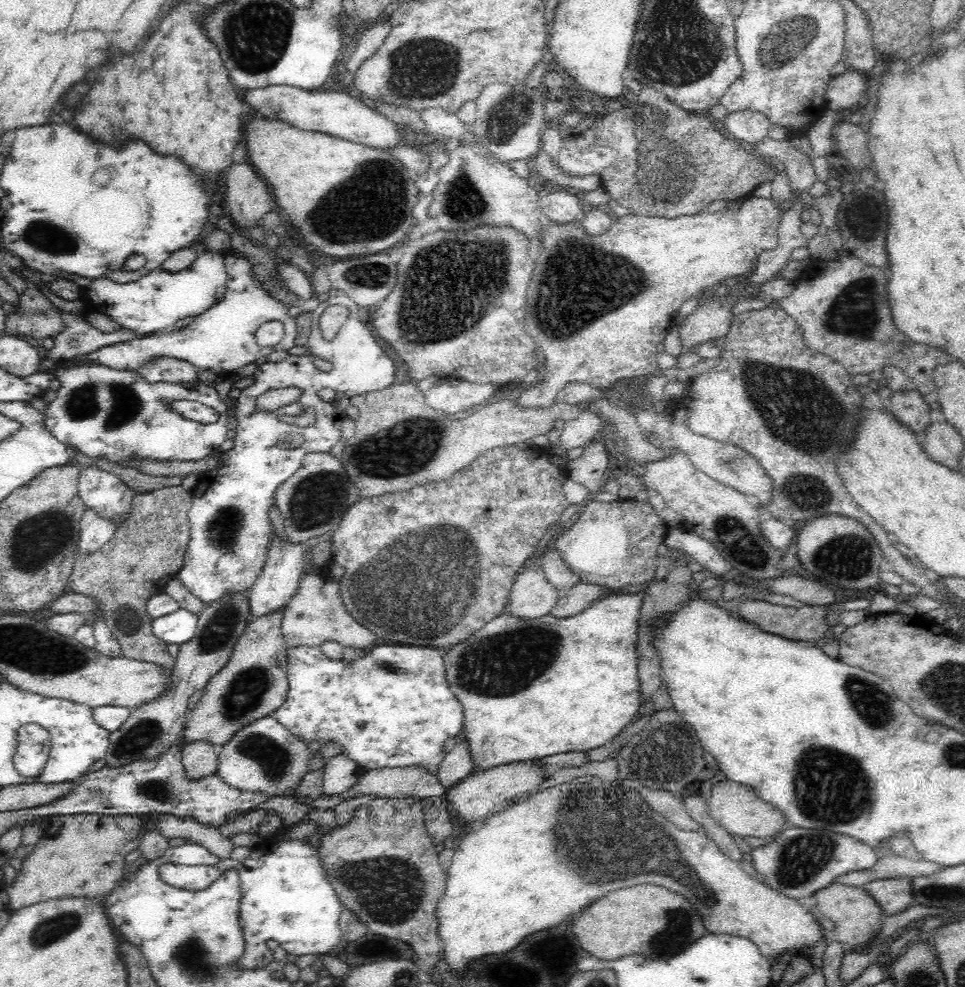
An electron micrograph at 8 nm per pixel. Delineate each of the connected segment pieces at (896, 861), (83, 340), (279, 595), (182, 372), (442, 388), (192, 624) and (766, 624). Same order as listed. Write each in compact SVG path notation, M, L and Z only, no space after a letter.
M885 854L878 856L877 863L869 869L858 872L849 872L840 875L835 882L840 884L854 884L854 886L862 886L876 879L893 879L896 877L914 877L928 876L936 874L941 869L940 865L935 862L914 862L908 858L896 855L894 858L888 858Z
M61 311L61 315L64 321L64 332L53 339L54 347L48 353L48 356L56 363L90 354L102 346L110 346L139 338L130 330L122 329L104 334L104 332L100 332L100 330L89 325L85 321L84 315L72 315L64 311Z
M274 532L264 568L246 594L249 620L276 612L276 610L282 608L282 605L287 605L290 602L292 594L296 592L296 588L298 588L301 581L300 575L304 572L303 569L306 568L303 561L304 550L306 550L306 544L293 546L292 543L282 543L280 535L276 535L276 532Z
M162 357L144 365L139 372L146 382L176 383L186 389L200 384L197 369L188 362Z
M440 380L424 392L424 398L428 406L442 413L455 414L485 404L487 398L491 398L497 388L492 383L476 384L462 380L458 386L451 386L448 380Z
M182 607L176 612L152 619L152 633L168 644L184 644L194 636L199 615Z
M747 598L740 601L736 615L740 619L752 625L756 625L762 631L768 631L770 634L780 635L782 638L792 641L798 640L814 640L824 637L828 626L824 619L826 607L820 606L804 606L801 608L788 607L782 605L774 605L762 599Z

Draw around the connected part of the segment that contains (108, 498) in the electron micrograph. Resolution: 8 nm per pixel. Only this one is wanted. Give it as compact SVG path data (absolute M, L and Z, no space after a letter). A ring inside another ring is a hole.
M80 466L78 494L85 509L90 509L121 527L131 517L131 504L136 492L115 474L98 467Z

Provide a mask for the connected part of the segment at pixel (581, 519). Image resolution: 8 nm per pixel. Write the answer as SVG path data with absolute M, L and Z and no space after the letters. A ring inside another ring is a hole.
M636 499L630 501L617 500L609 503L588 500L584 505L583 512L578 516L578 520L555 540L553 550L562 557L568 569L579 578L579 582L623 591L640 586L646 587L656 580L655 572L658 568L656 560L659 557L656 549L665 542L665 536L666 525L654 513L654 509L649 502L640 503Z

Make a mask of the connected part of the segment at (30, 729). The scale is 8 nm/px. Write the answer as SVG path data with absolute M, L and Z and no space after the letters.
M30 723L17 730L17 750L13 763L21 777L30 779L40 776L50 752L50 734L40 725Z

